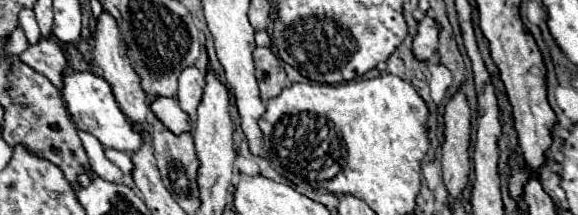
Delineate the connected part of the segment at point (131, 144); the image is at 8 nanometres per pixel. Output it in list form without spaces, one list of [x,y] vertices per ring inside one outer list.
[[[92,72],[64,74],[60,96],[66,102],[66,110],[68,110],[68,116],[70,116],[72,124],[78,130],[84,130],[84,132],[96,136],[98,142],[104,148],[122,150],[122,152],[128,152],[128,154],[136,152],[140,148],[142,136],[132,128],[132,124],[126,120],[126,116],[118,108],[114,96],[112,96],[112,88],[104,78],[94,76]]]

